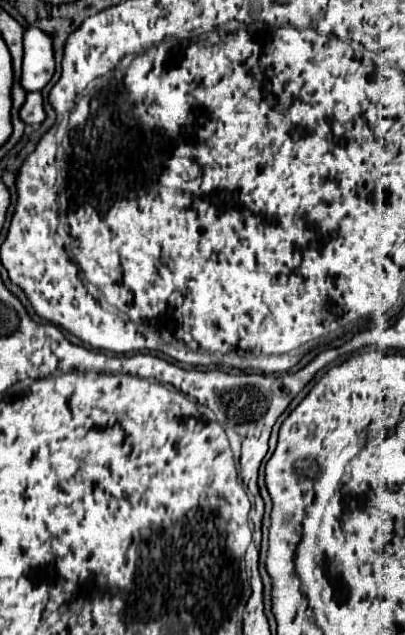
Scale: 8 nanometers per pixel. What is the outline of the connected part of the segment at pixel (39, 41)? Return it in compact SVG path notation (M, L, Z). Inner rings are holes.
M27 28L25 36L25 56L23 56L23 76L21 86L29 92L43 90L55 74L55 52L53 40L45 36L39 28Z

